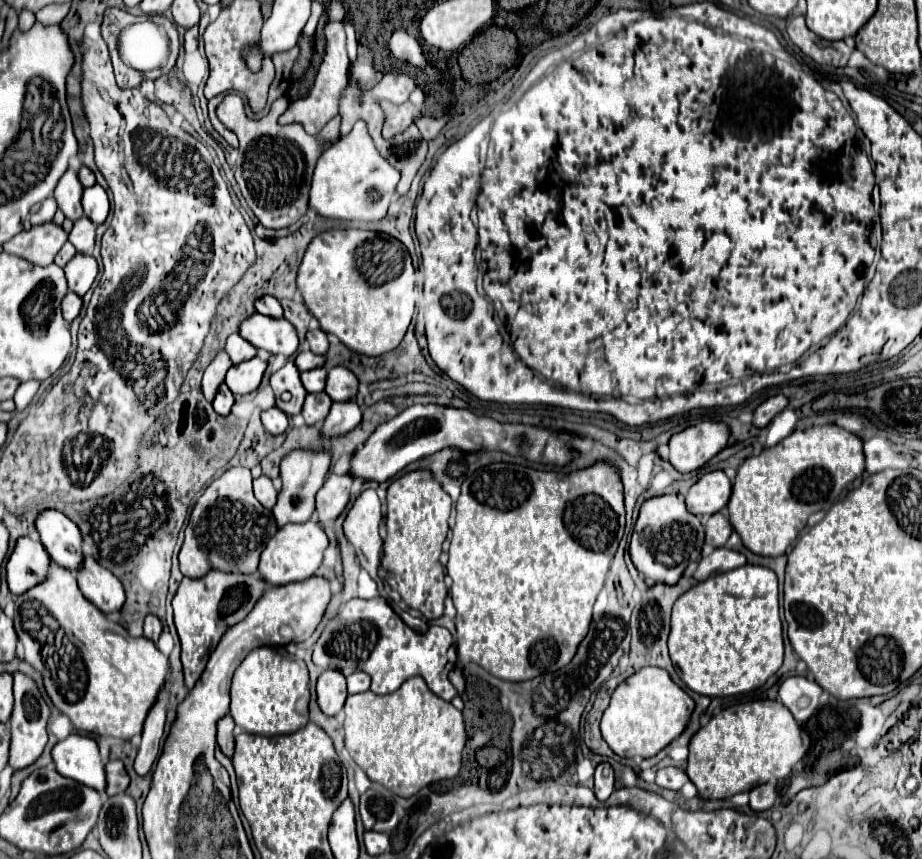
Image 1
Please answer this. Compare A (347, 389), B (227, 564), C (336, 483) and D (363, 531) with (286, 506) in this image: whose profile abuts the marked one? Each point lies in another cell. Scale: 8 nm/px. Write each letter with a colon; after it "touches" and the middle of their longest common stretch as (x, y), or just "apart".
A: apart
B: touches (275, 519)
C: touches (315, 498)
D: apart

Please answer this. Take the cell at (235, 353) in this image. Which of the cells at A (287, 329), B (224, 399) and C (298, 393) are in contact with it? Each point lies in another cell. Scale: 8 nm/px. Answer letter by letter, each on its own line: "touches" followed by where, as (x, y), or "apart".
A: touches (248, 341)
B: apart
C: apart

